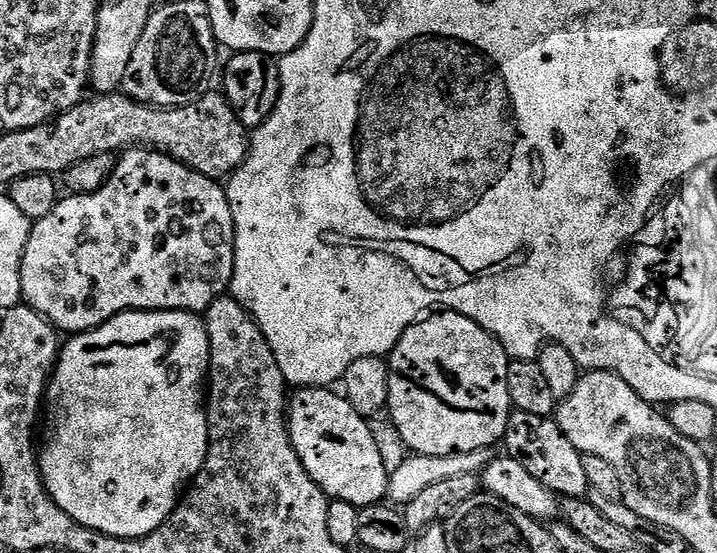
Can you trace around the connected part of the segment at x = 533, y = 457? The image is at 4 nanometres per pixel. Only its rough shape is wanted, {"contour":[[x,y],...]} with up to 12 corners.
{"contour":[[513,411],[502,441],[557,497],[587,497],[582,454],[555,419]]}

